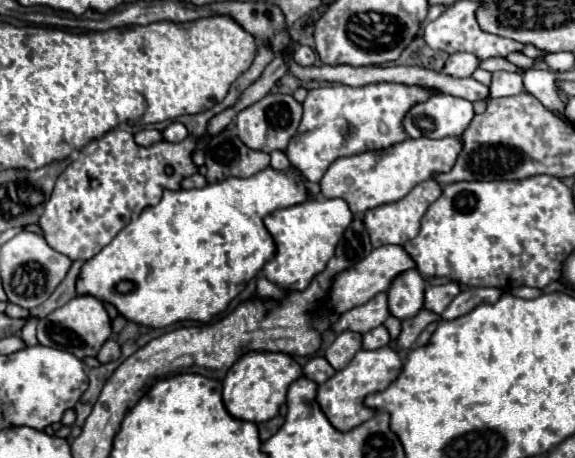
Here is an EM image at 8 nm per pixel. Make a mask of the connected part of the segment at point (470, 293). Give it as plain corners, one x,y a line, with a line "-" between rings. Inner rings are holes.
470,288
470,290
464,290
450,302
450,306
444,310
442,318
444,320
454,320
458,316
468,314
478,304
483,302
494,304
500,296
502,296
500,288

